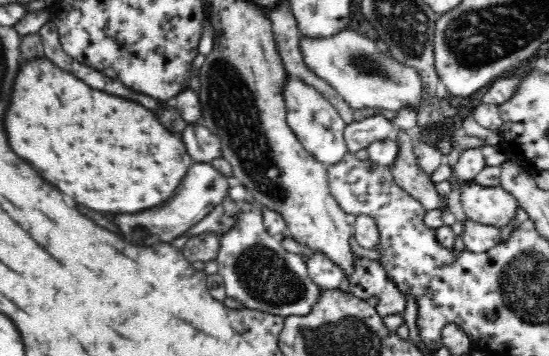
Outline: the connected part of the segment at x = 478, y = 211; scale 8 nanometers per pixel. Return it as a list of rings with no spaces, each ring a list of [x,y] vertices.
[[[474,181],[461,185],[461,201],[468,219],[499,229],[509,224],[519,207],[516,197],[501,185],[485,187]]]

